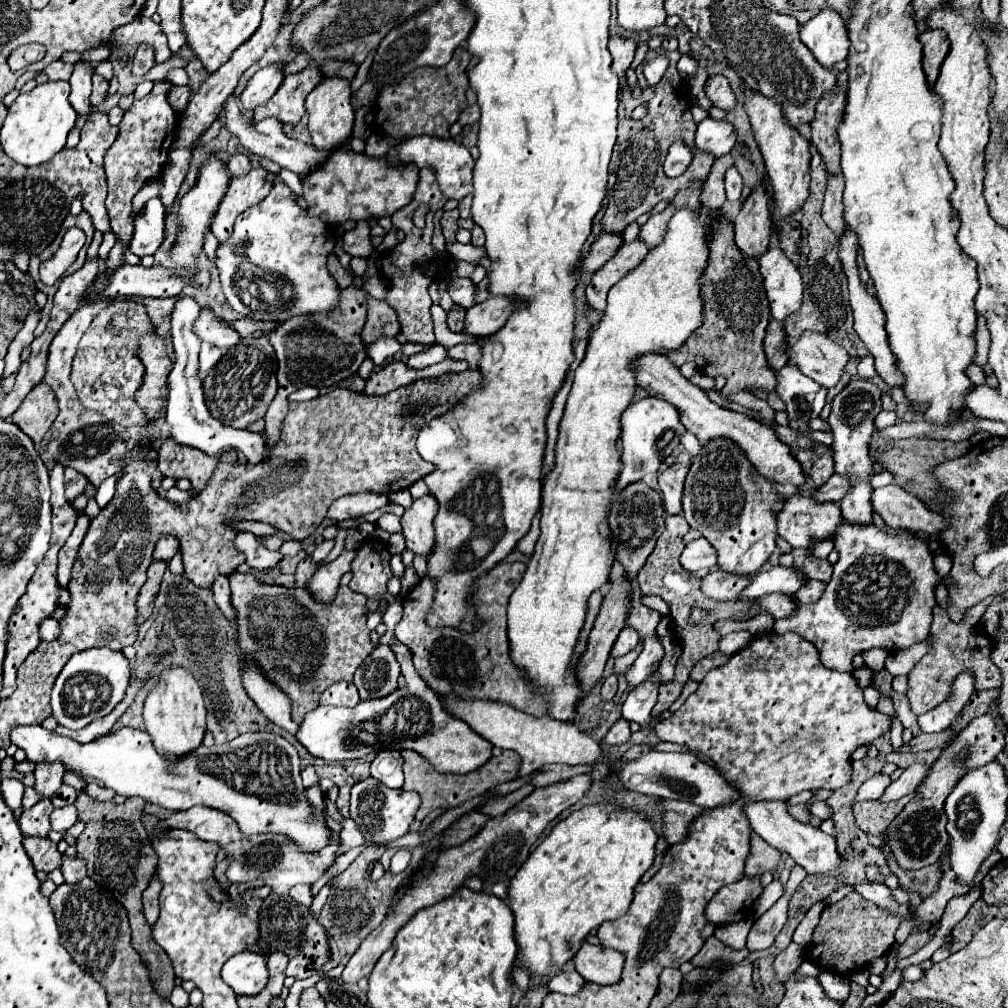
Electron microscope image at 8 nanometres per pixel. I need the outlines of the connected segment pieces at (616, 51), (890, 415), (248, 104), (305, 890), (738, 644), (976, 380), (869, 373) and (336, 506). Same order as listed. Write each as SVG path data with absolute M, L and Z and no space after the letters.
M611 36L609 38L609 52L613 56L613 72L619 74L623 88L627 86L627 82L625 82L625 70L633 62L635 48L637 48L637 44L631 38L621 38L621 36Z
M881 410L879 416L875 418L875 426L877 428L887 428L887 426L893 426L897 420L897 412L895 410Z
M273 62L273 64L267 64L265 68L261 68L247 84L247 88L243 90L241 94L241 102L243 102L243 108L247 110L253 110L255 106L261 106L265 104L275 92L277 88L281 86L283 82L283 66L279 62Z
M297 884L297 886L293 886L291 888L291 892L289 892L289 896L293 898L293 900L297 900L299 904L303 904L303 906L311 906L311 890L309 890L309 886L307 884Z
M733 632L733 634L727 634L727 636L721 638L719 650L723 650L725 654L735 654L743 646L747 646L749 640L753 640L753 634L749 634L749 632Z
M973 363L965 370L965 374L973 382L973 384L985 384L985 373L981 366Z
M867 356L862 357L857 368L857 374L865 379L876 376L877 372L874 366L874 359Z
M365 492L365 494L349 494L349 496L341 496L339 500L335 500L327 512L327 518L341 522L341 520L349 520L349 518L357 518L357 516L365 516L381 506L385 506L389 500L385 494L375 494L375 492Z

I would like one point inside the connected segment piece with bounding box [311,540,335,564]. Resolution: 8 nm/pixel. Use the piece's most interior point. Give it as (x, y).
(324, 548)

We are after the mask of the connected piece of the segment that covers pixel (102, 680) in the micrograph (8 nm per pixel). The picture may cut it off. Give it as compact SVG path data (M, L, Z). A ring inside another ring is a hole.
M87 648L73 654L51 690L53 716L61 726L71 730L87 726L93 718L103 718L113 710L113 706L117 706L117 702L121 702L129 686L129 674L129 660L121 652L109 648Z

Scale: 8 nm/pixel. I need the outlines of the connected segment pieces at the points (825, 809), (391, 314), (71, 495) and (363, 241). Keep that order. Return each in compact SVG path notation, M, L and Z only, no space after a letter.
M816 801L809 804L809 812L811 812L812 815L821 818L822 820L826 820L830 818L831 808L827 806L825 801Z
M369 296L367 308L369 308L367 322L365 322L365 328L361 330L361 340L365 346L375 342L381 336L395 338L399 334L399 328L401 328L399 318L397 318L397 312L389 304L385 304L383 300L373 300Z
M65 468L65 498L69 502L73 502L79 494L85 492L85 478L81 478L81 474L77 474L77 470L69 470Z
M359 220L353 230L343 234L343 248L347 254L361 258L369 258L373 254L375 246L371 244L371 226L367 220Z

